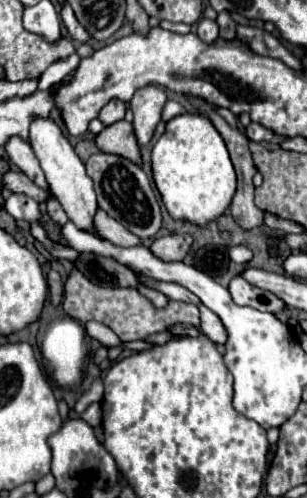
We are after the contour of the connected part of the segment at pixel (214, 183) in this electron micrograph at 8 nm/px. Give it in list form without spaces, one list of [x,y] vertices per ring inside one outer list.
[[[183,113],[173,117],[153,147],[151,163],[155,185],[171,217],[187,219],[203,227],[227,211],[237,179],[225,141],[209,117],[201,113]]]

